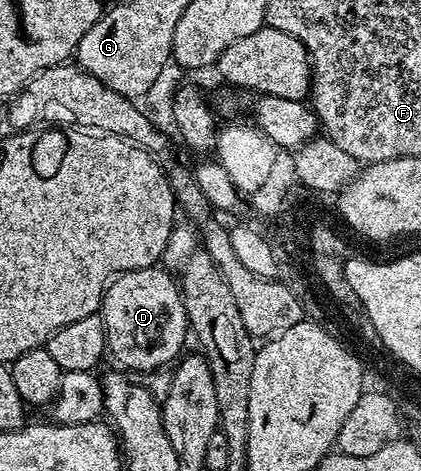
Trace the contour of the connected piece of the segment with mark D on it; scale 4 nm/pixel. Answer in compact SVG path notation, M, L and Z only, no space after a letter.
M161 265L119 274L102 295L100 313L106 329L109 357L114 357L119 367L127 366L122 367L127 371L161 371L183 353L186 334L188 338L188 323L182 292L175 275Z

